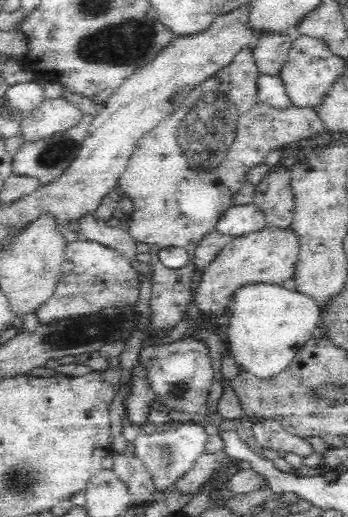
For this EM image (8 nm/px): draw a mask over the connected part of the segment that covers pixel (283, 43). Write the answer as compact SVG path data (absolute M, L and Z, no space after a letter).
M293 34L286 35L264 35L258 37L252 46L252 52L255 65L260 75L270 75L279 77L282 67L284 67L288 59L288 51L290 51L290 45L292 45Z

